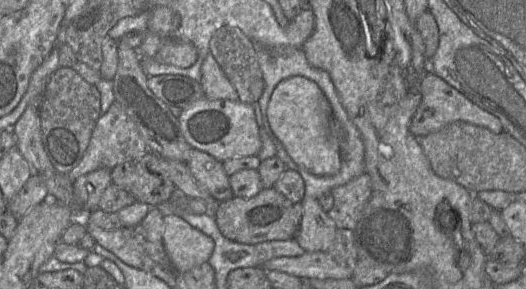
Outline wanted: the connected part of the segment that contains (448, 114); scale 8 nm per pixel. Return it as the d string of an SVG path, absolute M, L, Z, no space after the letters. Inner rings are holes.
M426 72L420 83L421 101L412 116L409 131L414 136L424 136L450 123L463 121L473 125L487 128L494 133L503 132L503 127L500 120L491 113L481 109L476 104L471 102L458 90L450 86L442 78L433 72Z

